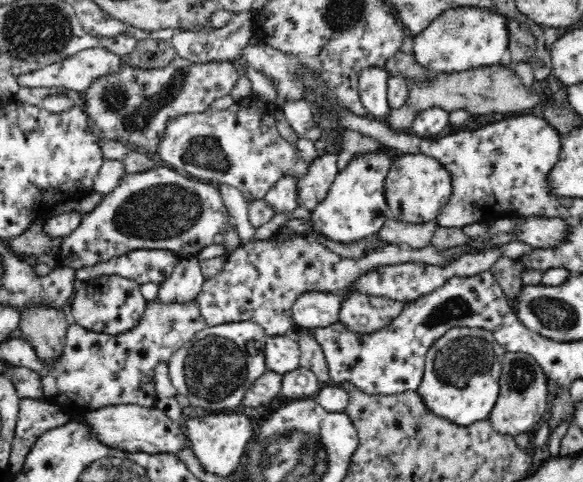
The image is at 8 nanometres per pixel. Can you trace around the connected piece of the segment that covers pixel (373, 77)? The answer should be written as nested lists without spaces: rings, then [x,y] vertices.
[[[364,67],[358,71],[358,93],[371,118],[388,115],[386,89],[389,73],[380,67]]]

